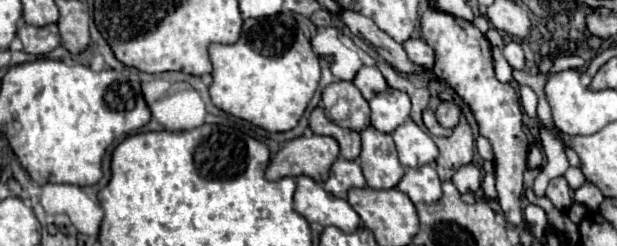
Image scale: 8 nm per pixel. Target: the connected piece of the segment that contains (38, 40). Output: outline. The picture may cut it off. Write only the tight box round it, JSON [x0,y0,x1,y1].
[16,20,60,56]

